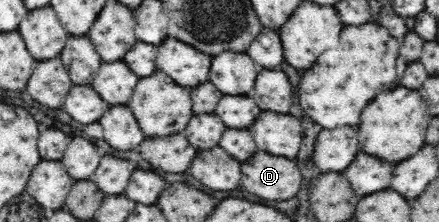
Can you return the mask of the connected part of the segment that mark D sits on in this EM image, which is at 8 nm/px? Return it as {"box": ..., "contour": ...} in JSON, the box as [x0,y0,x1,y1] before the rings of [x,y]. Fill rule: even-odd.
{"box":[241,152,301,200],"contour":[[[257,152],[241,164],[243,186],[265,200],[289,200],[299,192],[301,174],[293,160]]]}

